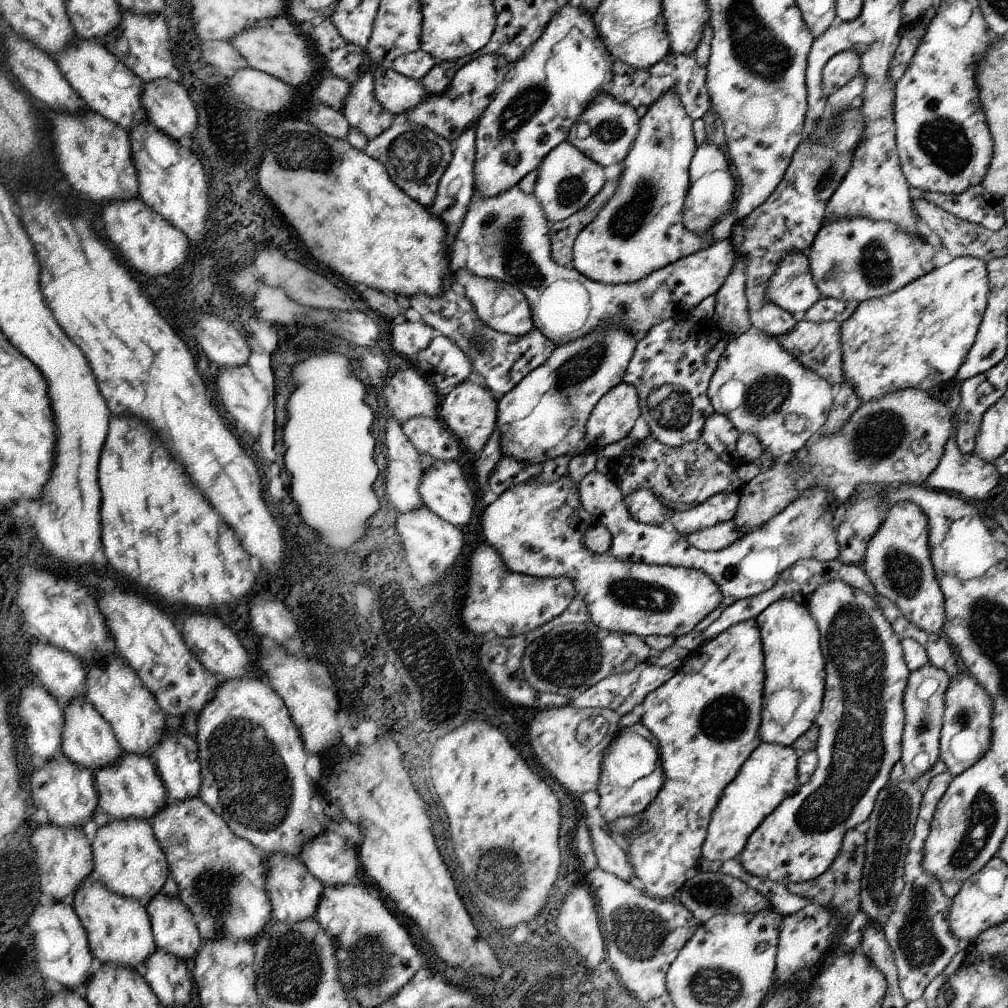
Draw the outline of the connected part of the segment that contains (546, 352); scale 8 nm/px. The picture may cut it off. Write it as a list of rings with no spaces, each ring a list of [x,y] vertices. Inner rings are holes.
[[[445,278],[445,292],[441,292],[441,296],[413,296],[409,300],[411,308],[421,314],[423,324],[431,326],[433,330],[437,330],[441,336],[447,336],[449,340],[453,340],[471,360],[471,366],[477,374],[483,376],[483,380],[487,382],[487,386],[493,392],[499,394],[507,394],[509,390],[513,390],[525,376],[529,376],[535,368],[541,368],[545,364],[547,358],[551,358],[553,350],[557,348],[543,332],[539,330],[531,330],[523,336],[511,336],[511,334],[501,334],[495,332],[493,328],[489,328],[475,312],[473,304],[465,298],[465,296],[457,296],[451,290],[451,280]],[[473,336],[483,336],[481,344],[475,346],[473,344]]]

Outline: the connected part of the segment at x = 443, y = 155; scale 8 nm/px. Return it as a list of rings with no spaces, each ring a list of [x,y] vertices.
[[[401,118],[401,120],[393,122],[387,130],[383,130],[379,136],[371,138],[363,152],[367,156],[371,156],[373,160],[379,160],[381,164],[385,164],[391,180],[409,198],[413,198],[417,204],[421,204],[425,208],[431,208],[435,202],[435,196],[437,196],[439,180],[441,180],[443,172],[449,168],[449,162],[453,158],[453,144],[449,140],[437,136],[429,128],[409,124]]]

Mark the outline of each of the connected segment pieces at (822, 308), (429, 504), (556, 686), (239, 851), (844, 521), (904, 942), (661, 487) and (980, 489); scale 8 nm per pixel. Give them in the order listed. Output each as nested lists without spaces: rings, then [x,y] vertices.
[[[821,298],[801,318],[807,322],[813,322],[813,324],[821,324],[821,322],[843,324],[855,312],[857,306],[859,306],[857,302],[841,302],[835,298]]]
[[[433,460],[421,476],[419,494],[425,508],[459,530],[469,522],[473,494],[453,460]]]
[[[591,620],[589,622],[575,622],[575,624],[563,624],[553,628],[549,634],[539,636],[533,640],[525,656],[521,660],[521,668],[525,670],[525,676],[533,688],[539,690],[539,694],[559,694],[567,696],[569,692],[585,692],[587,688],[595,686],[597,682],[605,680],[613,674],[623,674],[633,670],[635,666],[643,664],[651,656],[651,648],[635,634],[621,634],[623,648],[615,654],[607,652],[609,642],[613,640],[613,634],[607,630],[597,628]]]
[[[199,796],[191,800],[183,800],[177,804],[165,804],[165,808],[153,816],[149,822],[153,826],[153,834],[165,854],[165,860],[169,864],[171,878],[177,884],[177,898],[193,912],[193,920],[199,928],[199,934],[203,940],[245,940],[249,944],[255,944],[259,936],[265,934],[265,928],[269,926],[269,920],[273,916],[273,906],[265,890],[265,852],[257,846],[253,846],[249,840],[239,838],[225,820],[213,812]]]
[[[861,486],[861,488],[855,488],[855,492],[849,496],[849,502],[845,502],[843,506],[837,508],[833,528],[835,528],[837,544],[839,544],[839,554],[837,554],[839,562],[861,566],[863,554],[867,550],[869,540],[881,528],[887,512],[889,512],[889,500],[887,500],[885,488],[887,486]]]
[[[949,772],[937,774],[929,780],[929,786],[923,792],[921,804],[919,804],[919,814],[915,820],[915,832],[909,842],[909,852],[905,856],[905,866],[903,866],[903,880],[905,886],[901,894],[895,900],[895,910],[893,914],[885,920],[881,926],[881,932],[889,944],[889,948],[895,954],[895,966],[899,974],[899,990],[907,1002],[917,1002],[921,1000],[923,990],[927,984],[943,972],[943,968],[949,964],[949,960],[963,950],[963,942],[955,940],[953,934],[949,934],[949,908],[951,908],[951,898],[943,896],[941,884],[937,878],[929,876],[921,868],[921,858],[923,858],[923,844],[929,834],[929,826],[933,820],[933,812],[941,796],[945,794],[949,782],[953,776]]]
[[[647,436],[641,440],[641,444],[637,444],[637,448],[609,458],[607,468],[607,478],[613,478],[613,482],[621,488],[623,498],[637,490],[651,490],[675,514],[697,508],[715,494],[739,492],[743,486],[735,472],[735,464],[723,462],[701,438],[689,444],[681,444],[679,448],[671,448]]]
[[[951,434],[951,438],[945,444],[945,454],[941,456],[939,464],[935,466],[935,470],[925,480],[925,486],[929,490],[935,490],[935,492],[941,492],[943,490],[943,492],[951,492],[951,494],[963,496],[965,500],[979,500],[979,502],[983,502],[987,498],[989,490],[997,484],[997,478],[999,478],[999,472],[997,472],[997,466],[995,464],[981,462],[977,456],[963,456],[957,450],[955,436]]]

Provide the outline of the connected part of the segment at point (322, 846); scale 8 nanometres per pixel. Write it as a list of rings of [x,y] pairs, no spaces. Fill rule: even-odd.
[[[325,830],[305,844],[297,856],[309,872],[327,886],[357,886],[357,870],[361,868],[353,844],[339,842],[337,834]]]

